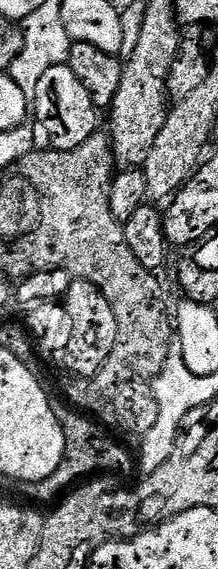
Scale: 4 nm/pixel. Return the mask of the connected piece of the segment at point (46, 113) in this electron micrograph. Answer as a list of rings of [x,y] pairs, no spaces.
[[[58,64],[45,74],[41,74],[41,80],[37,82],[37,90],[33,93],[33,116],[39,119],[43,132],[52,149],[56,152],[73,150],[85,142],[100,127],[100,113],[93,106],[89,93],[81,82],[77,82],[77,74],[66,64]]]

